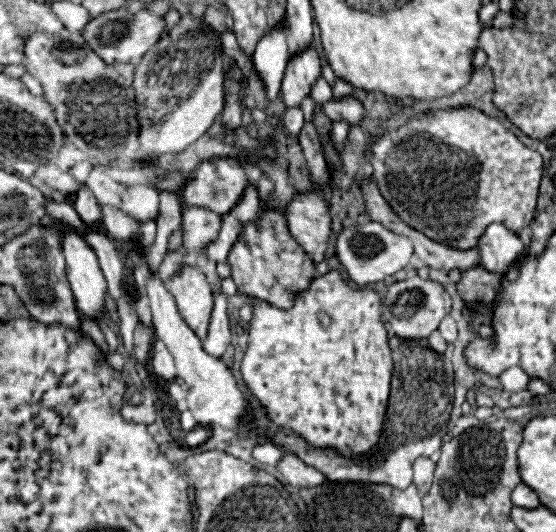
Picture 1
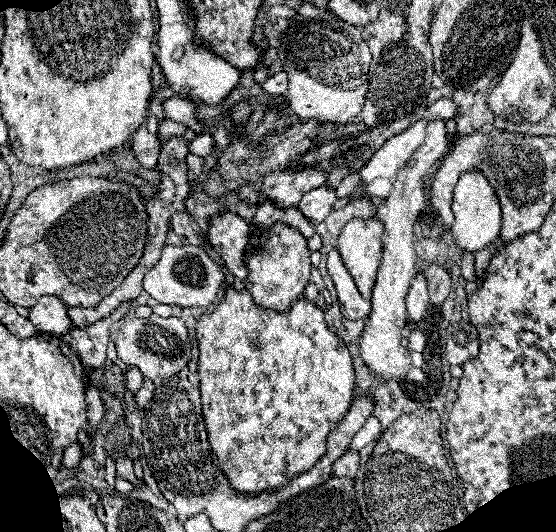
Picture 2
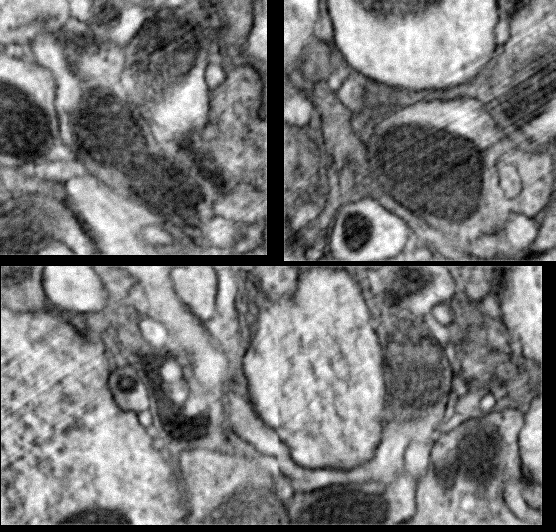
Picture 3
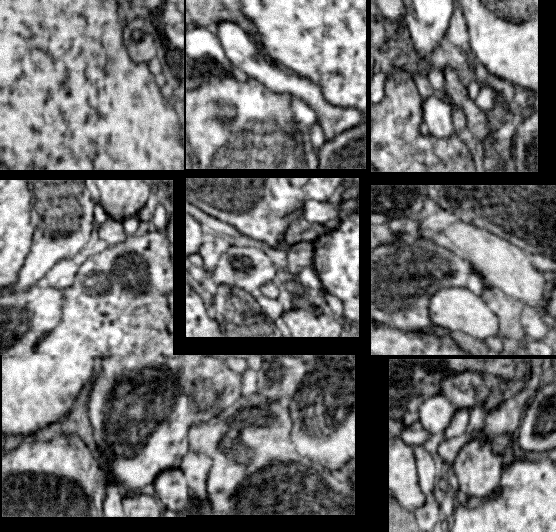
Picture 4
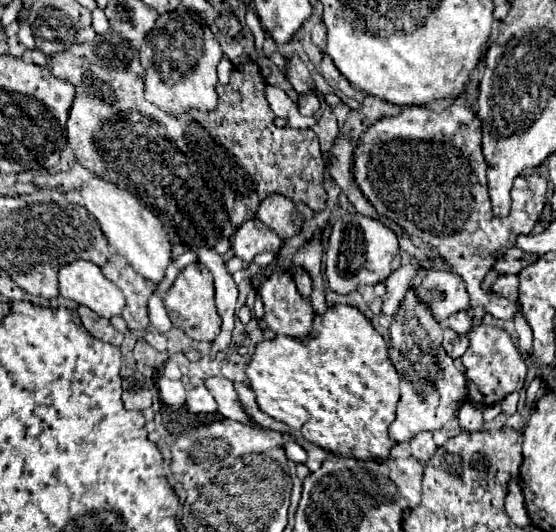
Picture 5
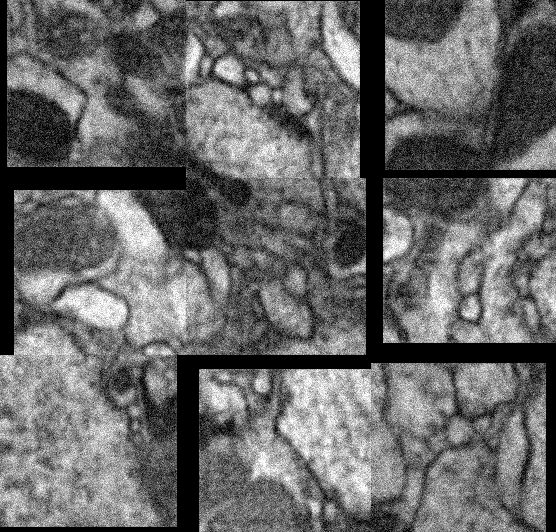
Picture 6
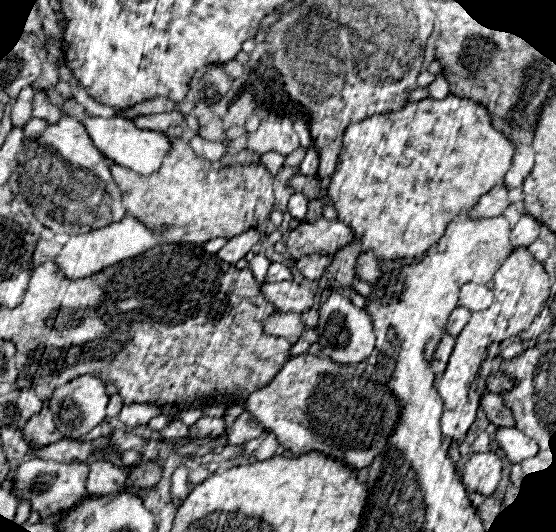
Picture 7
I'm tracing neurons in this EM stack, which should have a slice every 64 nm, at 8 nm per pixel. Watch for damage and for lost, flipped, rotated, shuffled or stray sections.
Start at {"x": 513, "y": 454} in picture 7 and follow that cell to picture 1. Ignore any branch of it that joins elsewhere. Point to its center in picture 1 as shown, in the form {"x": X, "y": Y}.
{"x": 497, "y": 249}

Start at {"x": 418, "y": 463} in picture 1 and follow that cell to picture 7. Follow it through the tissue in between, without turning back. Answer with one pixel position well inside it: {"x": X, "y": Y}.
{"x": 495, "y": 203}

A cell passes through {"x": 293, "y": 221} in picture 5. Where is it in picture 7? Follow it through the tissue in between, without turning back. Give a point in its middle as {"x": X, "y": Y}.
{"x": 290, "y": 325}

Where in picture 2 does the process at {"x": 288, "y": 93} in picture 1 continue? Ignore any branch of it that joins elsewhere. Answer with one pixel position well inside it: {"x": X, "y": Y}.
{"x": 183, "y": 112}

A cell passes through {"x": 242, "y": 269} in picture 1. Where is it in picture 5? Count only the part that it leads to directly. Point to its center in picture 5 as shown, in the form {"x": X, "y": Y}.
{"x": 287, "y": 314}

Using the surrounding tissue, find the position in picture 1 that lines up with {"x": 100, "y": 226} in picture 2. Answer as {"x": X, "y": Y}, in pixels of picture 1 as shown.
{"x": 421, "y": 175}

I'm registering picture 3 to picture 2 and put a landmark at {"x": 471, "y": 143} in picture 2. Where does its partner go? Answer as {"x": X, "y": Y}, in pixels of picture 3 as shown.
{"x": 42, "y": 213}

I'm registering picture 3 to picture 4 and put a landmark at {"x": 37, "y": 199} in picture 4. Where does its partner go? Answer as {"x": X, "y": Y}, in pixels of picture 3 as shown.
{"x": 391, "y": 359}

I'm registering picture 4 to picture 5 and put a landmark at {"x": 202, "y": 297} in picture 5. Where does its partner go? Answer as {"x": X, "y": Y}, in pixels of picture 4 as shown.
{"x": 405, "y": 469}

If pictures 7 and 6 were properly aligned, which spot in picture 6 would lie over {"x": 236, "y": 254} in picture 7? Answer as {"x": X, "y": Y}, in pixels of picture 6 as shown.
{"x": 219, "y": 258}

